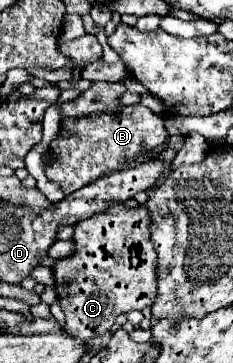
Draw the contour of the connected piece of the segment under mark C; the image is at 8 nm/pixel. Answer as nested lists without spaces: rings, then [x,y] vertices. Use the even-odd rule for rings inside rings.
[[[112,203],[108,211],[96,213],[74,225],[76,253],[66,259],[60,259],[54,265],[54,281],[58,301],[66,315],[64,331],[68,335],[90,343],[108,333],[120,313],[128,313],[132,309],[144,311],[146,307],[152,307],[156,299],[156,249],[150,241],[150,223],[152,215],[148,215],[148,209],[144,205],[136,205],[130,209],[124,203]]]

